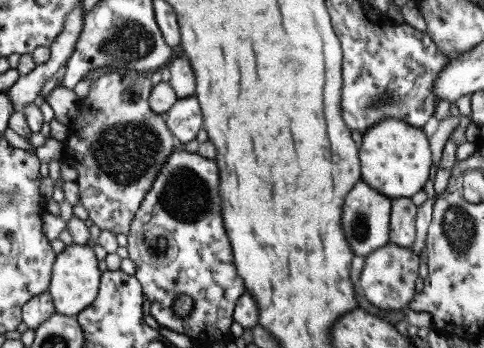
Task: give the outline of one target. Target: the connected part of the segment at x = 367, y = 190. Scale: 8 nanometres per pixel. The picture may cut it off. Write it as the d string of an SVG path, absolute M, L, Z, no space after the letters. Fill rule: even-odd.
M361 179L348 189L341 212L341 229L347 237L347 245L354 256L374 252L388 242L388 223L390 220L390 198L363 183Z

